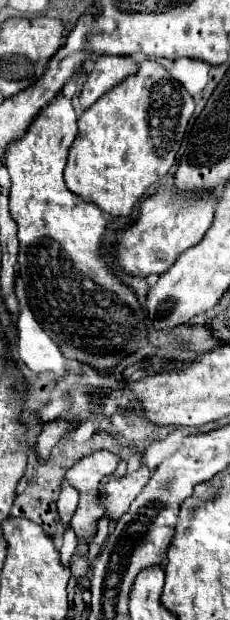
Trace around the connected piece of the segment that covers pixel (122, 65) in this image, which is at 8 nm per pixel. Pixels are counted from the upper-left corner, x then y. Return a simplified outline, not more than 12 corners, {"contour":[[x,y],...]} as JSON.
{"contour":[[98,56],[80,94],[88,108],[138,64],[128,56]]}

